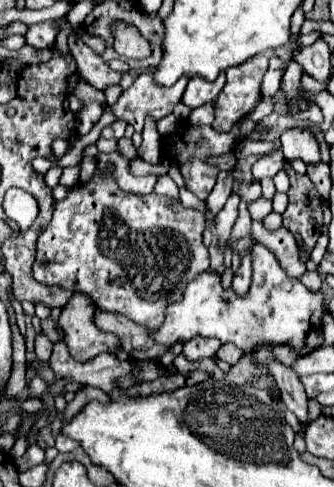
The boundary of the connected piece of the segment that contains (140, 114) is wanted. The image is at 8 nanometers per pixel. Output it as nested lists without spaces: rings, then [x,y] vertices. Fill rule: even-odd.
[[[146,70],[140,74],[112,106],[116,118],[132,124],[136,132],[142,132],[146,116],[160,120],[162,116],[170,114],[172,108],[182,100],[184,88],[188,84],[188,76],[182,76],[174,86],[160,86],[154,82],[152,72],[154,70]]]

